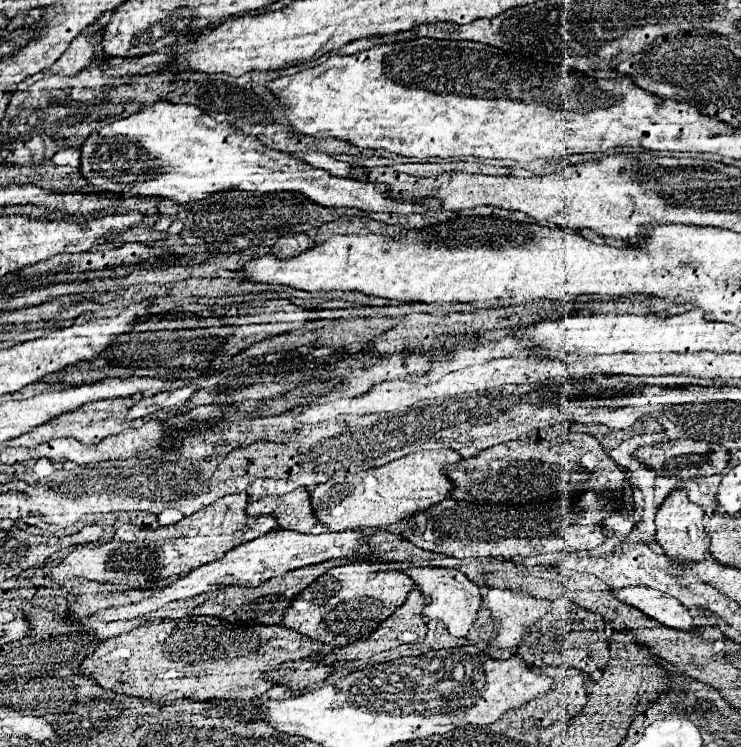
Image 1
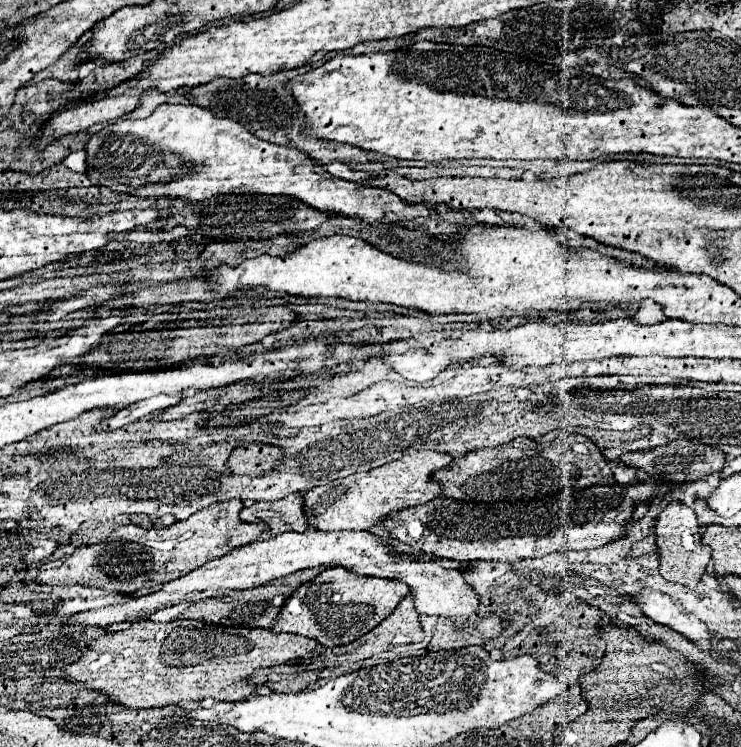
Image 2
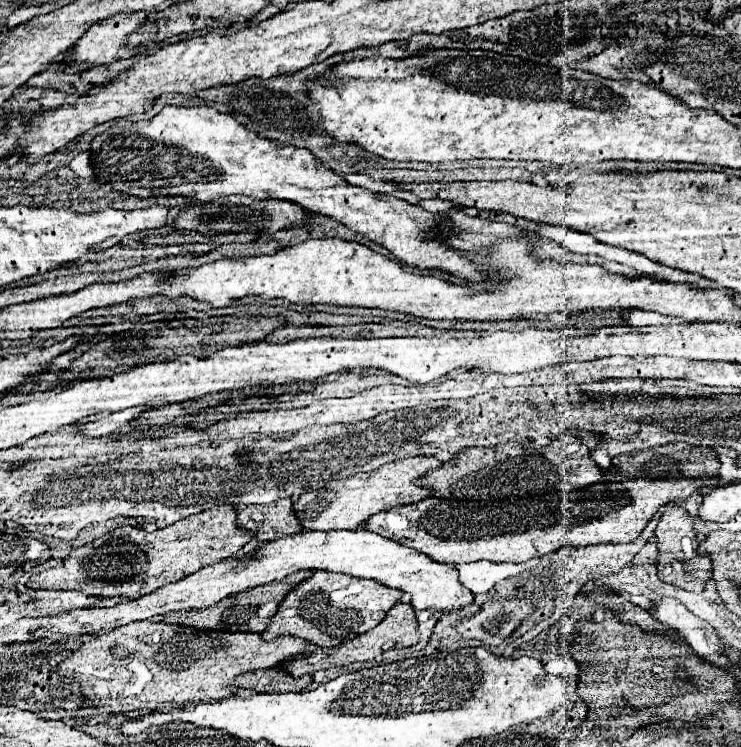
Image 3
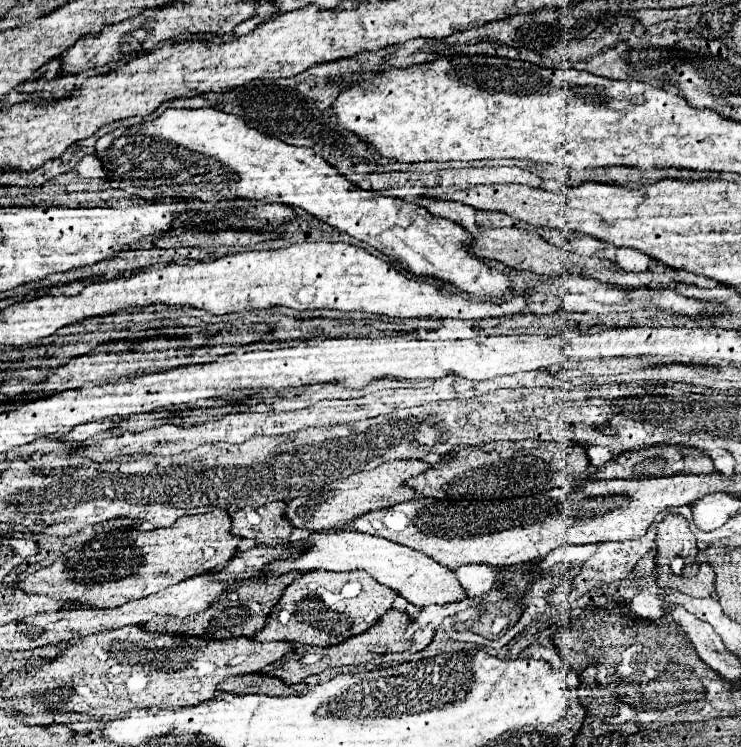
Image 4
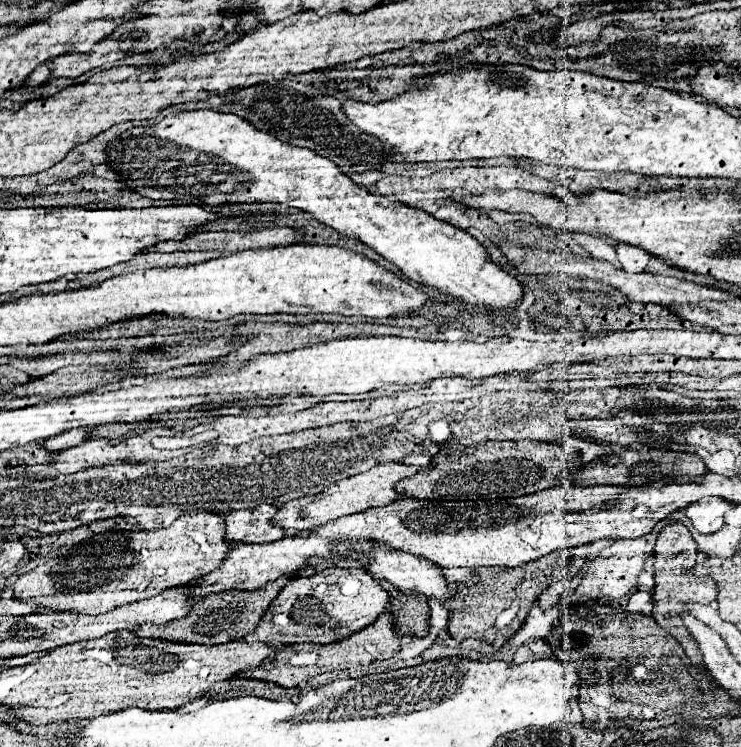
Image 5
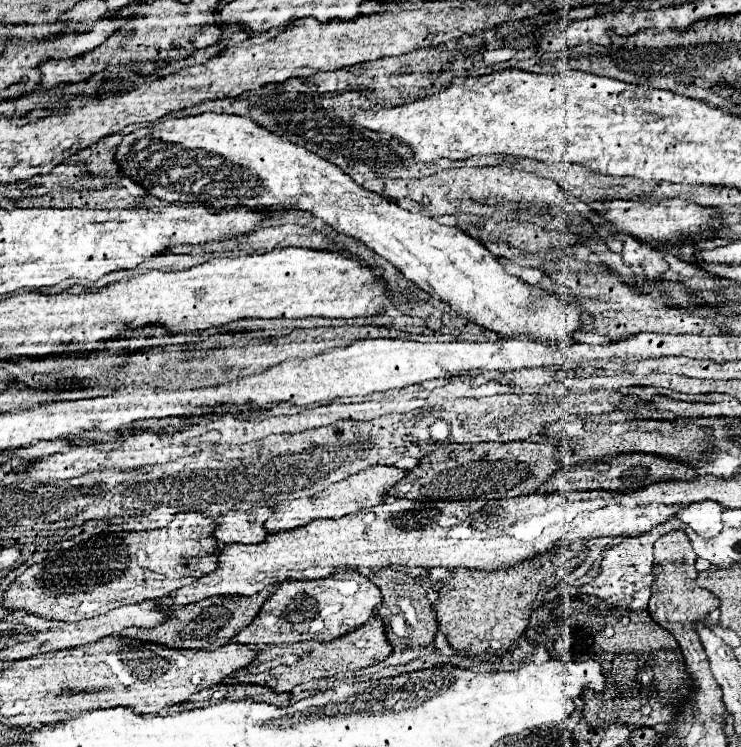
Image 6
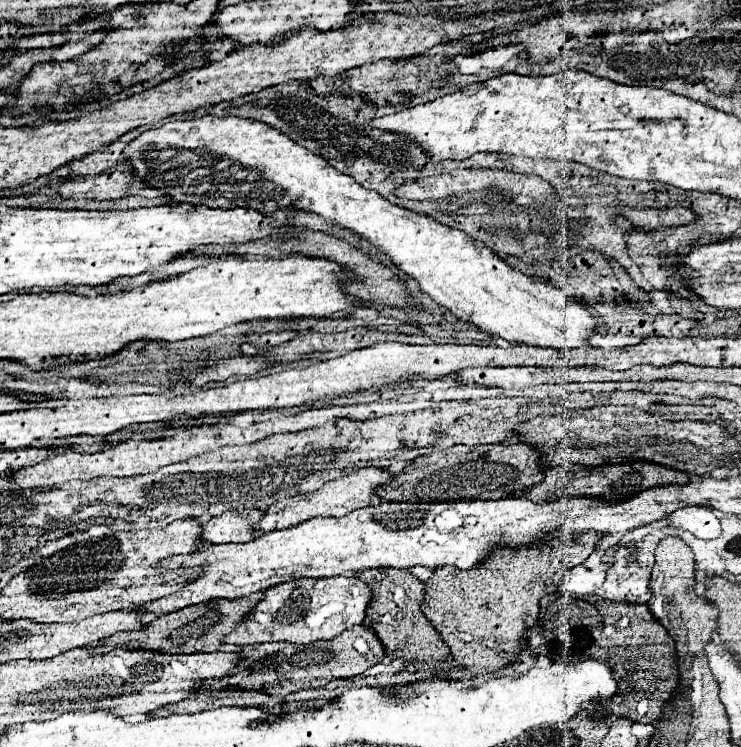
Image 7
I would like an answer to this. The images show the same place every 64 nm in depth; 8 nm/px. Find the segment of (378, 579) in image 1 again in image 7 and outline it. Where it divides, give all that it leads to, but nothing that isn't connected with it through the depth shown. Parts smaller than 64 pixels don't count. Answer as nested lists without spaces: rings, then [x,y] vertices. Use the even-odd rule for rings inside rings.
[[[356,576],[334,578],[296,578],[282,582],[264,592],[264,598],[244,616],[244,620],[222,638],[224,644],[260,644],[260,642],[292,642],[312,644],[316,640],[332,640],[344,630],[358,626],[366,618],[372,590]]]

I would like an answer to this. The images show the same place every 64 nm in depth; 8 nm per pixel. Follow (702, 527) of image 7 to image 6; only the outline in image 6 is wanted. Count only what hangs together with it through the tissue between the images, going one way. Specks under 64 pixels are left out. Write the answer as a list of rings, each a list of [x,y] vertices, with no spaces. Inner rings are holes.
[[[704,500],[704,502],[694,502],[682,508],[676,514],[676,518],[688,524],[698,536],[712,538],[712,536],[718,536],[722,530],[722,512],[724,508],[720,504]]]

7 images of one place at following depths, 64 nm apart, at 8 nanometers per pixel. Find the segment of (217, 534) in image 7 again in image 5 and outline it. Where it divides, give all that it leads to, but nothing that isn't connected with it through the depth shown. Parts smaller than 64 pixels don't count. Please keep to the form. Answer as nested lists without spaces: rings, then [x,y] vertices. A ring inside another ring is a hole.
[[[260,504],[254,510],[228,512],[224,516],[226,522],[224,538],[228,542],[246,542],[246,544],[268,544],[272,540],[282,540],[284,530],[270,522],[276,510],[278,508],[272,504]]]

